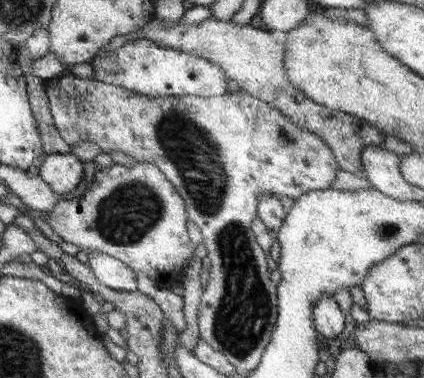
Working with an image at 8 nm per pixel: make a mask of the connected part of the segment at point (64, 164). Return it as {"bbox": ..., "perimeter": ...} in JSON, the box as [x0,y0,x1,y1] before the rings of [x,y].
{"bbox":[39,153,89,194],"perimeter":[[[52,153],[39,168],[40,178],[50,185],[56,194],[68,194],[82,182],[82,176],[89,170],[73,153]]]}

